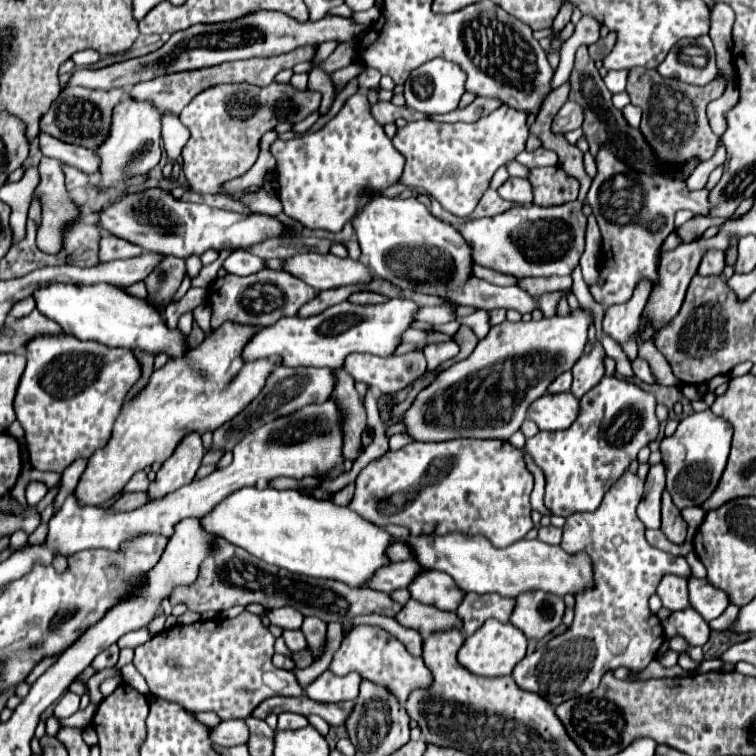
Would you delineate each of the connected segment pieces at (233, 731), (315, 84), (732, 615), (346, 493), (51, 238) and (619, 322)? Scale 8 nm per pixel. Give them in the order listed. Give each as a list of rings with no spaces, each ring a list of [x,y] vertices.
[[[231,719],[231,721],[221,721],[219,725],[211,727],[211,741],[217,745],[241,745],[249,737],[249,729],[243,719]]]
[[[311,69],[309,71],[309,81],[307,81],[307,89],[311,91],[321,91],[323,101],[319,107],[320,116],[323,116],[329,111],[333,99],[335,99],[335,89],[333,83],[329,79],[329,75],[321,69]]]
[[[729,605],[729,607],[723,611],[723,615],[719,615],[715,621],[711,621],[711,629],[715,627],[715,631],[725,631],[725,629],[733,627],[735,621],[737,621],[739,609],[741,609],[741,607],[737,607],[737,605]]]
[[[353,483],[347,485],[347,487],[343,487],[341,491],[331,493],[331,501],[337,503],[337,505],[347,505],[351,501],[351,497],[353,497]]]
[[[43,157],[39,163],[41,183],[35,195],[41,195],[43,221],[37,231],[37,245],[45,253],[57,253],[61,247],[61,235],[69,221],[79,217],[75,203],[65,191],[63,163],[59,159]]]
[[[639,279],[639,287],[635,287],[627,303],[611,305],[605,311],[603,331],[609,333],[623,347],[623,351],[631,361],[637,357],[637,345],[633,337],[637,333],[639,317],[649,299],[649,293],[651,293],[651,283],[647,283],[647,279]]]

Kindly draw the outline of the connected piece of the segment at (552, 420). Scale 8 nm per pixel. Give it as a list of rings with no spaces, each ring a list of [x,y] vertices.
[[[545,393],[539,399],[535,399],[535,403],[531,403],[527,415],[537,423],[539,429],[559,431],[567,429],[573,423],[577,411],[579,399],[575,399],[571,393],[557,393],[557,395]]]

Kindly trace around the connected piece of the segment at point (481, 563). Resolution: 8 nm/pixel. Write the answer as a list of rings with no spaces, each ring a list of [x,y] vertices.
[[[385,527],[395,541],[403,539],[411,545],[417,561],[427,569],[449,573],[463,591],[479,595],[499,593],[501,597],[517,597],[523,591],[547,591],[557,597],[577,595],[593,587],[593,567],[587,553],[567,553],[561,547],[547,545],[539,539],[521,539],[505,549],[497,549],[485,537],[463,537],[461,533],[449,535],[421,535],[411,537],[403,527]]]

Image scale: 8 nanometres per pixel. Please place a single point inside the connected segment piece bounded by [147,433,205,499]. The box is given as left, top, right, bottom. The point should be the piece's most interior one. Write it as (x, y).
(180, 468)

